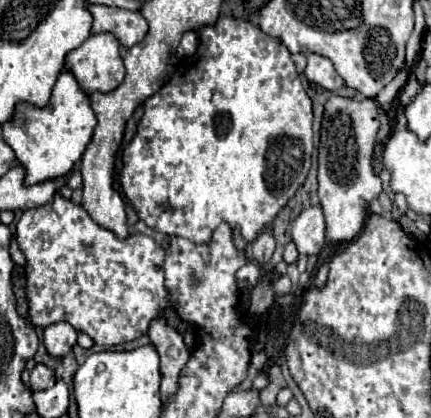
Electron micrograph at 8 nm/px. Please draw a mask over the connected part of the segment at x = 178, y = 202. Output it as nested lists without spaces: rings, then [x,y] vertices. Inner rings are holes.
[[[219,18],[213,26],[205,26],[199,32],[199,48],[193,56],[183,60],[171,80],[155,92],[151,98],[145,100],[145,112],[143,118],[137,124],[137,132],[131,138],[131,142],[123,150],[123,168],[119,172],[119,186],[121,192],[127,196],[127,200],[133,204],[137,216],[153,230],[163,232],[167,236],[181,236],[187,240],[193,240],[195,244],[207,244],[213,236],[213,232],[219,228],[221,222],[231,226],[233,232],[233,244],[237,250],[247,250],[257,236],[273,224],[277,214],[287,206],[287,202],[295,196],[295,192],[305,184],[307,172],[311,168],[311,154],[313,154],[313,110],[311,110],[311,98],[307,96],[305,88],[301,86],[299,74],[295,70],[295,64],[291,60],[289,50],[275,38],[261,32],[261,28],[253,26],[247,20],[239,18]]]

